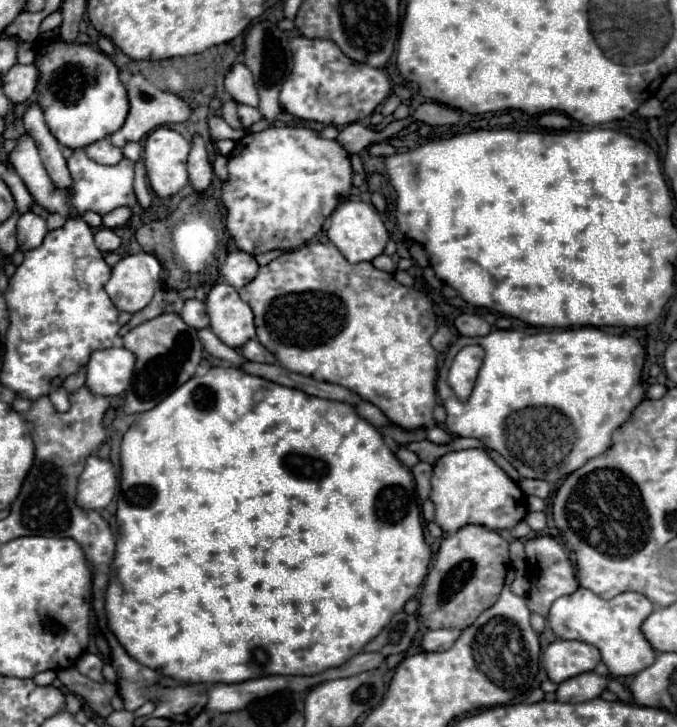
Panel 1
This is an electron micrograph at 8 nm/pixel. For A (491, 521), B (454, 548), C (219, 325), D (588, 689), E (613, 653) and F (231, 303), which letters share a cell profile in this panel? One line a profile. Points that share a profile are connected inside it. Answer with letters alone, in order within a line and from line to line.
A
B
C F
D
E

